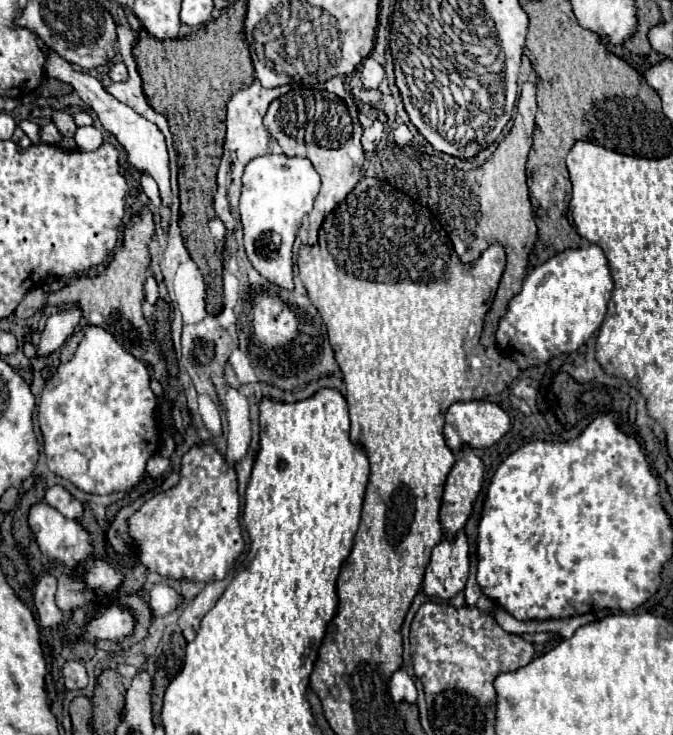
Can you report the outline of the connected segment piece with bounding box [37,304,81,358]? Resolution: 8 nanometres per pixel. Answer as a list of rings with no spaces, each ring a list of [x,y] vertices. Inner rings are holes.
[[[75,304],[53,314],[47,320],[47,326],[41,334],[41,340],[37,346],[37,356],[45,358],[51,352],[55,352],[57,348],[61,348],[63,342],[73,334],[75,326],[79,324],[79,318],[81,318],[81,312],[79,312],[79,306],[75,306]]]

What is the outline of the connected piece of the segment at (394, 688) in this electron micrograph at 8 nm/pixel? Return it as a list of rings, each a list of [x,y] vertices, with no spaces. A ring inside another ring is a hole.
[[[397,670],[393,676],[391,676],[391,698],[395,704],[407,700],[407,702],[415,702],[417,700],[417,688],[415,688],[415,682],[411,680],[411,676],[405,672],[405,670]]]

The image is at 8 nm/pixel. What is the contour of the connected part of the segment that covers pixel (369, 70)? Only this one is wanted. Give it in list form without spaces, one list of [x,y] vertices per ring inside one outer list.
[[[371,56],[363,60],[361,64],[361,82],[365,88],[377,88],[381,80],[385,78],[385,70],[381,64],[377,64]]]

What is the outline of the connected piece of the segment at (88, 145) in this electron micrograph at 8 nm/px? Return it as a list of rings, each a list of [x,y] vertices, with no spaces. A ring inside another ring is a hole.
[[[85,126],[85,128],[77,128],[75,142],[77,142],[79,150],[91,152],[91,150],[95,150],[95,148],[99,148],[103,144],[103,136],[95,126]]]

